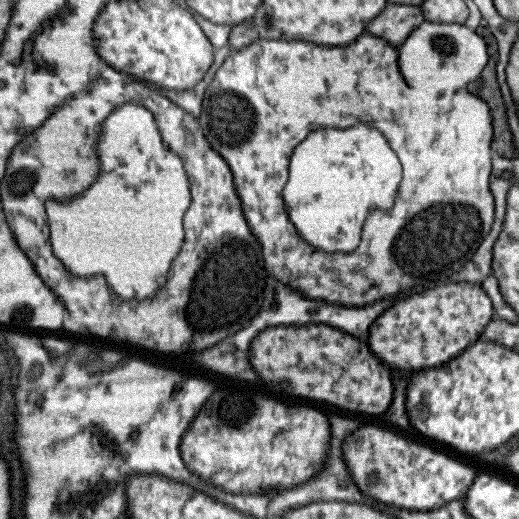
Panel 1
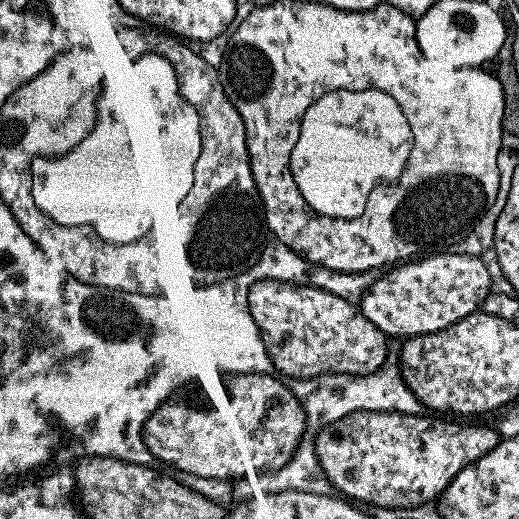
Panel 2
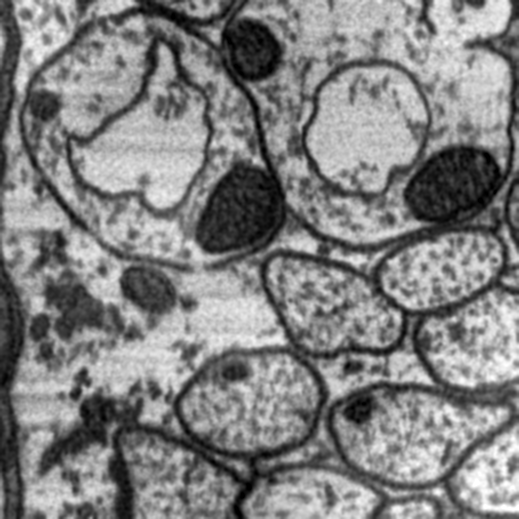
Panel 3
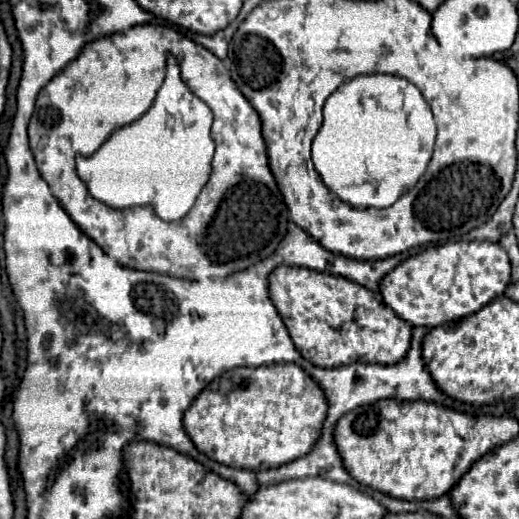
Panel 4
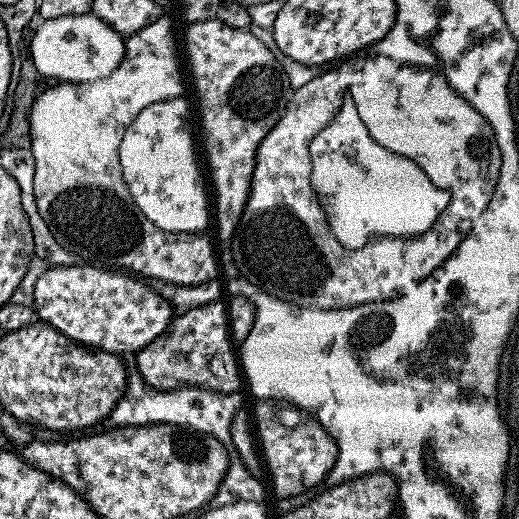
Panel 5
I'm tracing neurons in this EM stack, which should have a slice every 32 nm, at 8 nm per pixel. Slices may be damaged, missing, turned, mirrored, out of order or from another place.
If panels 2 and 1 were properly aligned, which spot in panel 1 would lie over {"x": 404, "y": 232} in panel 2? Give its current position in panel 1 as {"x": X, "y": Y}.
{"x": 402, "y": 264}

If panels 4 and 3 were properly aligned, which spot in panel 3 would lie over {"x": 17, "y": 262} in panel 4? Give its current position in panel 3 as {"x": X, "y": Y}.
{"x": 10, "y": 249}

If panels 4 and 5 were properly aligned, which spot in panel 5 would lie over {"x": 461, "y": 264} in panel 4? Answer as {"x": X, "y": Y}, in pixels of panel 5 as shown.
{"x": 83, "y": 289}

